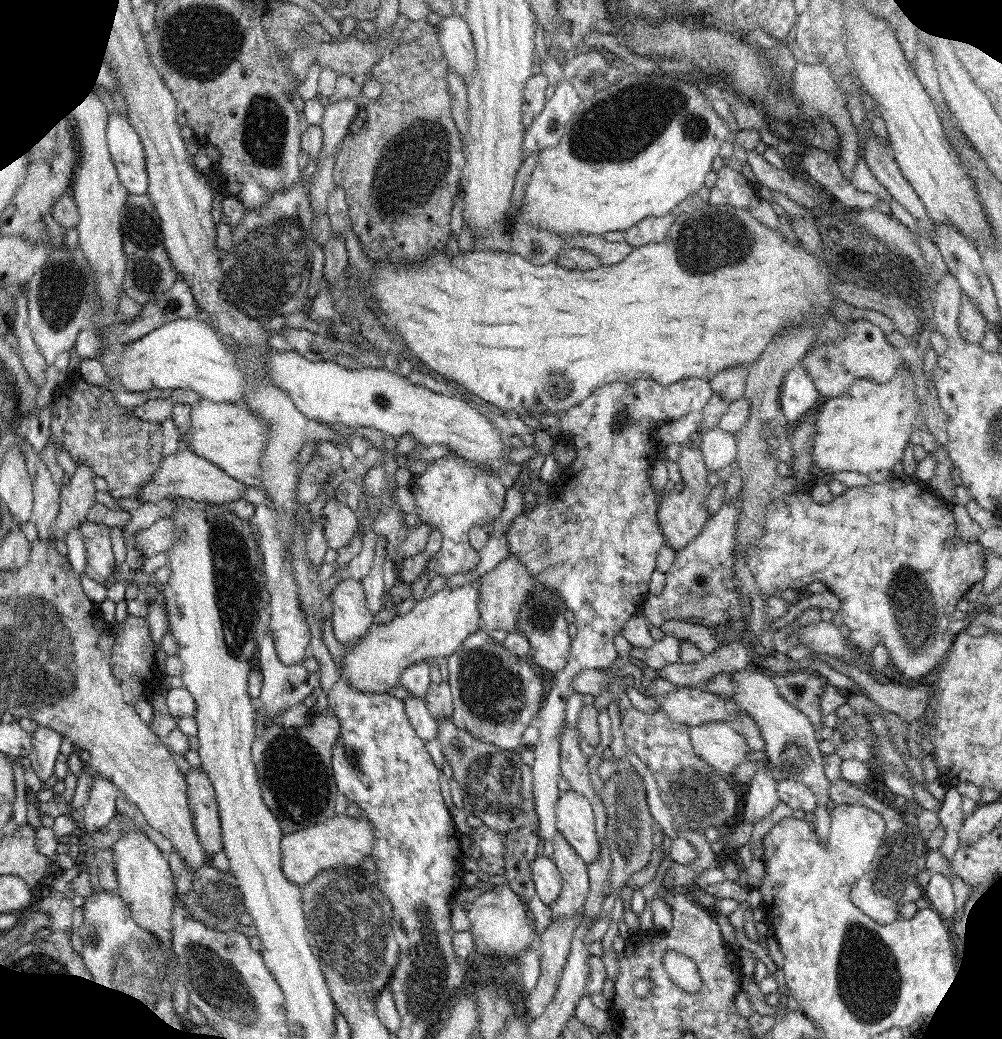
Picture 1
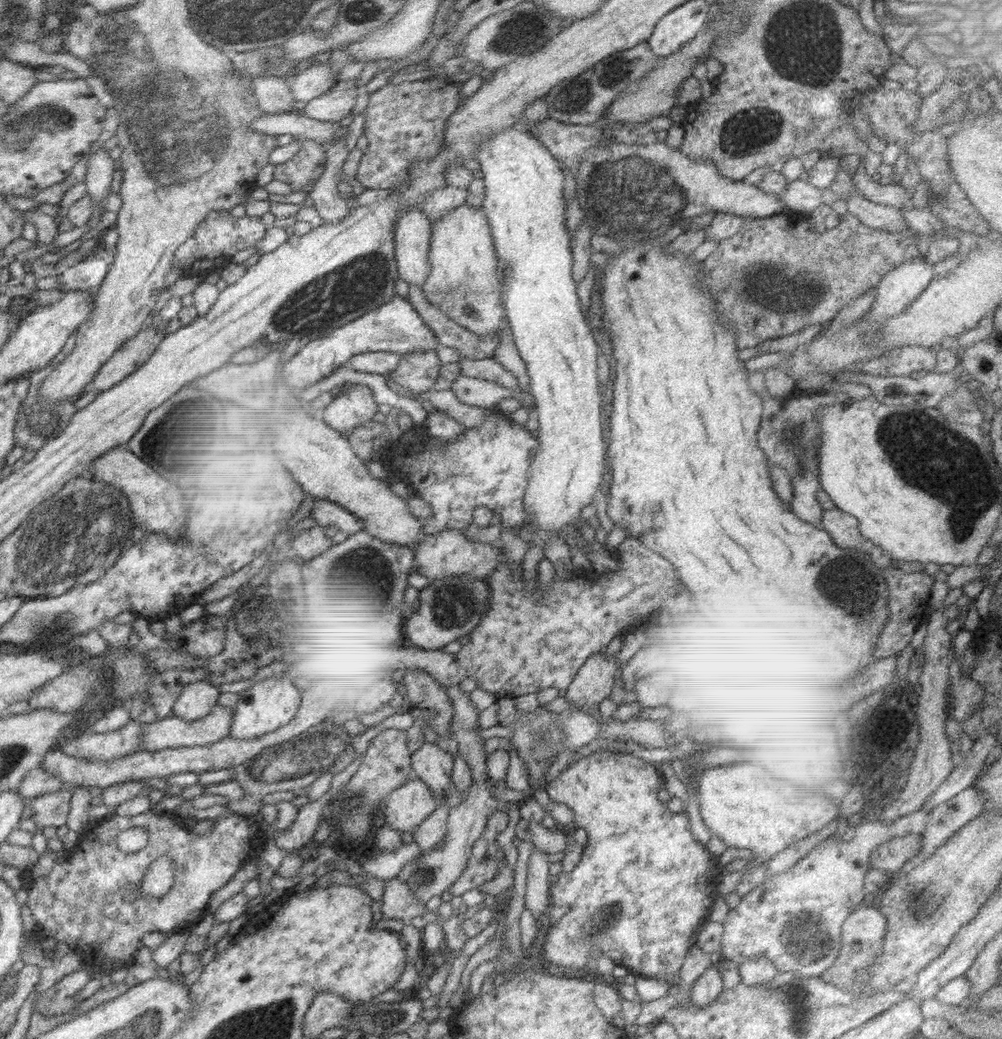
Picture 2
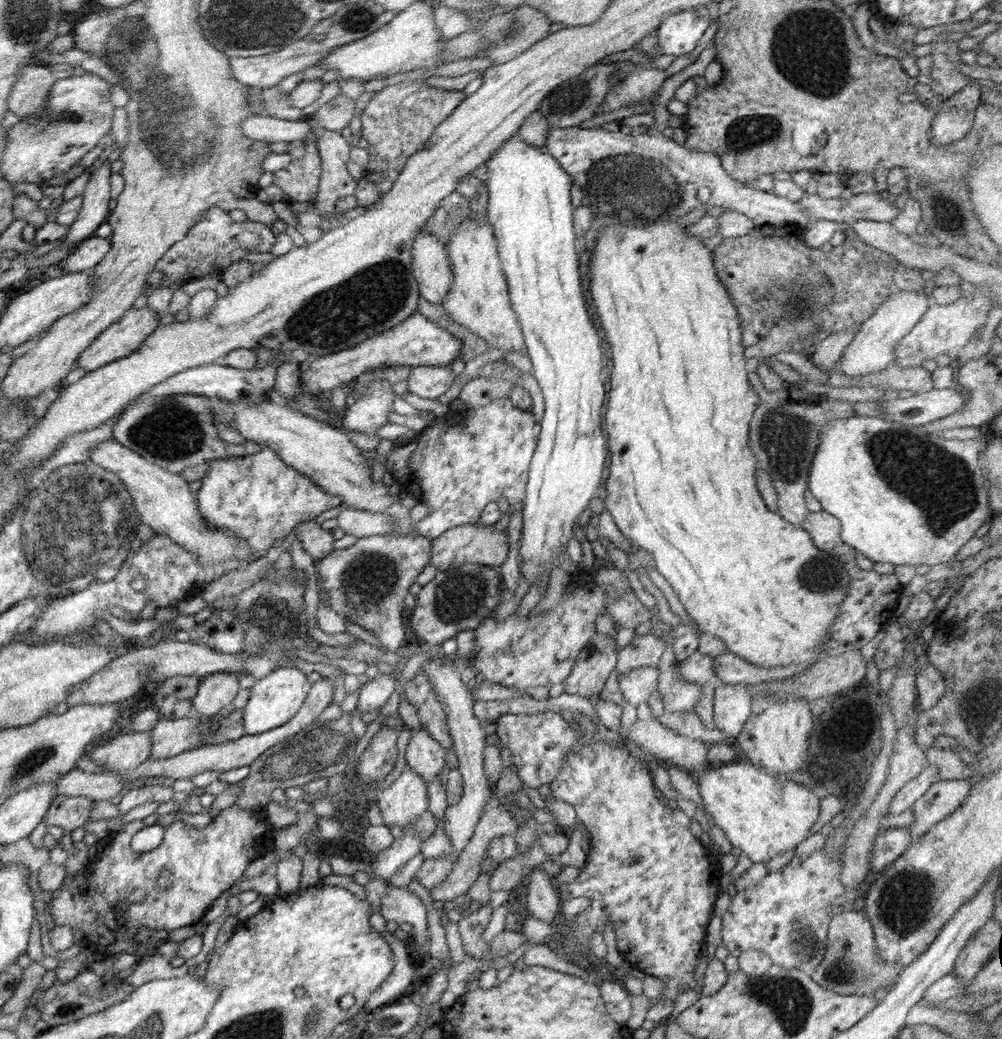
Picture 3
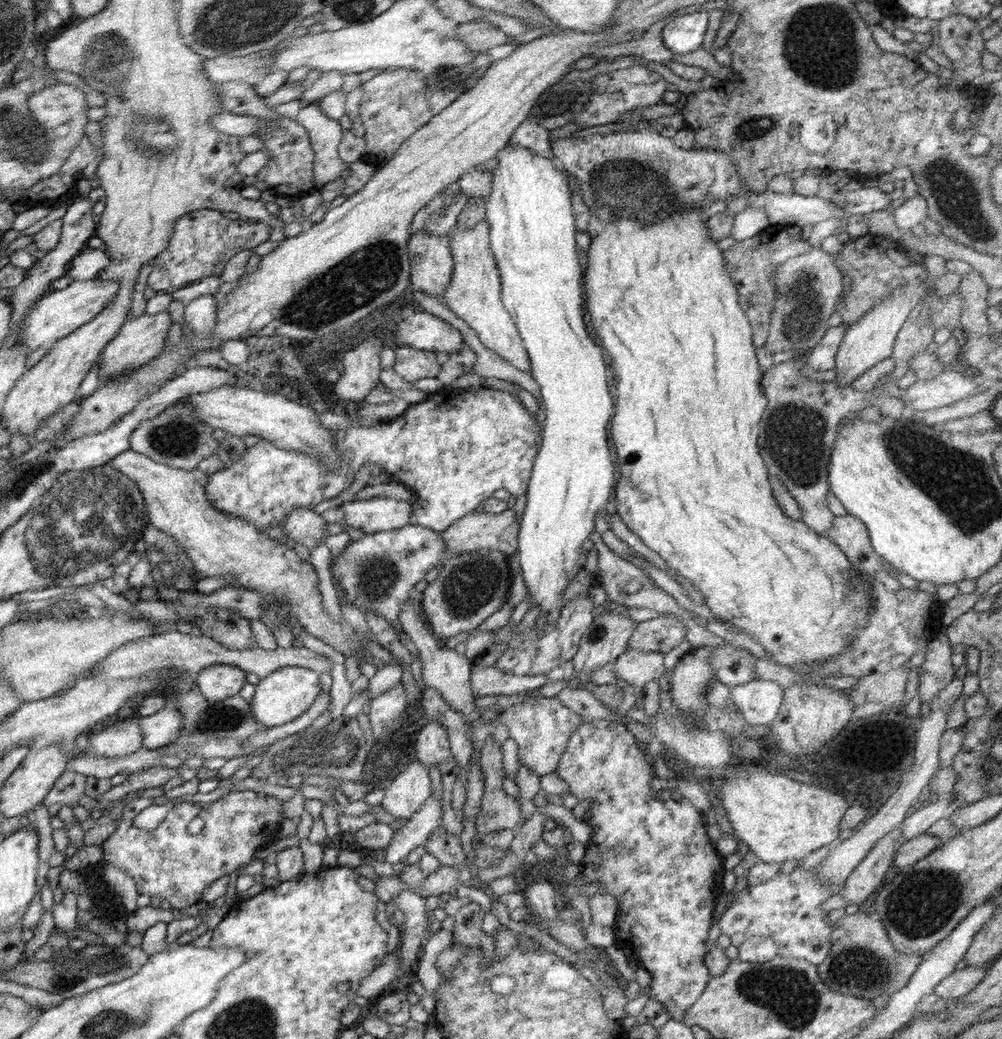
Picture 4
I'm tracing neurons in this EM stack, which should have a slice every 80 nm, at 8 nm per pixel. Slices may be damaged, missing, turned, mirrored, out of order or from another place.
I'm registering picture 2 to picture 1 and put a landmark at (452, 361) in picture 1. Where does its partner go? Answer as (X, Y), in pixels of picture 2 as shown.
(629, 411)

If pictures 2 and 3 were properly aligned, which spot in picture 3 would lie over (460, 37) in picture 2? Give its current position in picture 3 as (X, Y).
(457, 41)

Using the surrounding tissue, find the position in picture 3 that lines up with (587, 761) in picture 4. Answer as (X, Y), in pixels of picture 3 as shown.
(588, 774)

